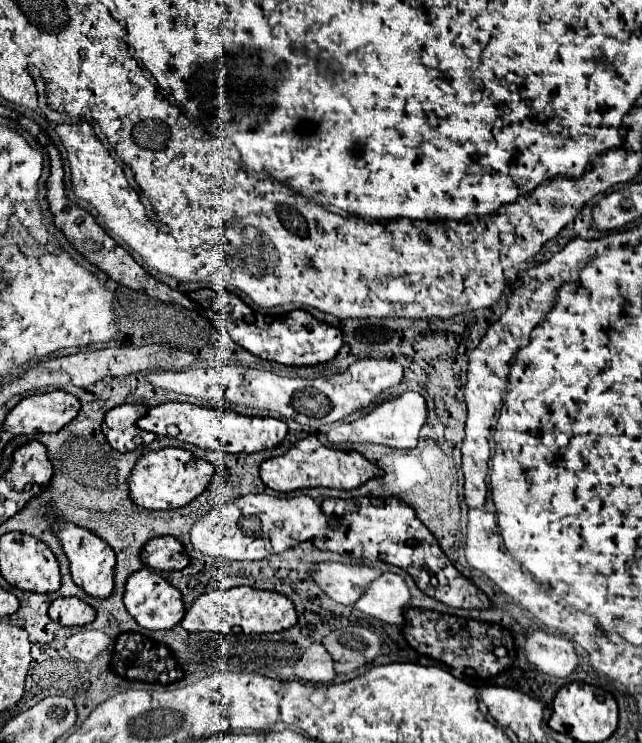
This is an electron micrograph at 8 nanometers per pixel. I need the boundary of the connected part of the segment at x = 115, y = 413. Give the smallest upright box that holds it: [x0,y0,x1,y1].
[101,405,157,451]

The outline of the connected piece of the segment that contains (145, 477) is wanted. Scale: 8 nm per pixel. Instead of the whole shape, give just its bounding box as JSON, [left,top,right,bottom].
[129,447,217,509]

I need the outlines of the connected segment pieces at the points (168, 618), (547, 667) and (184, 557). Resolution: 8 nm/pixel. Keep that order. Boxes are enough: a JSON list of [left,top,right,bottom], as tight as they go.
[[123,569,185,629],[525,631,577,677],[141,537,191,571]]

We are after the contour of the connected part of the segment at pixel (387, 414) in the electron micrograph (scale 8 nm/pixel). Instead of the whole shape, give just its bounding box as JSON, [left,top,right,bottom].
[327,391,427,449]

